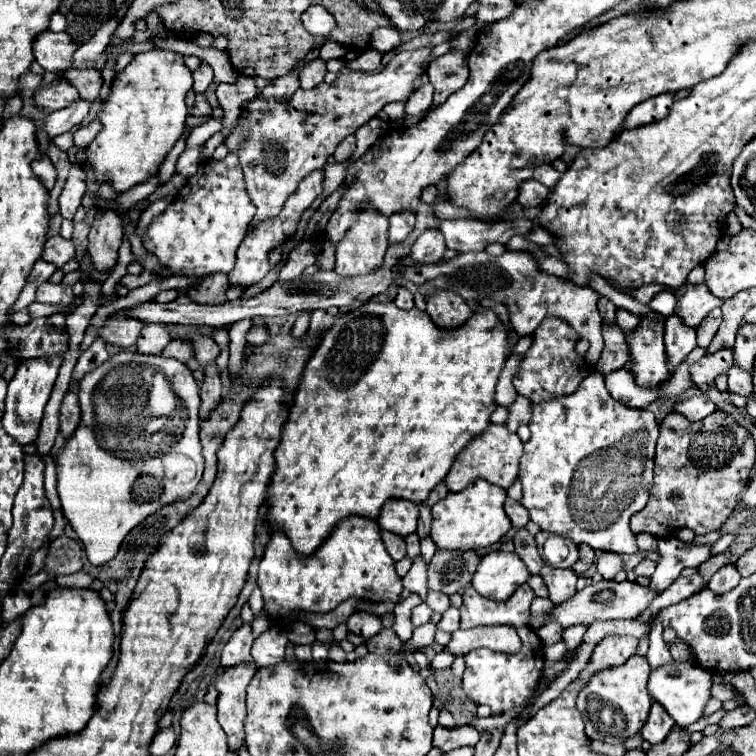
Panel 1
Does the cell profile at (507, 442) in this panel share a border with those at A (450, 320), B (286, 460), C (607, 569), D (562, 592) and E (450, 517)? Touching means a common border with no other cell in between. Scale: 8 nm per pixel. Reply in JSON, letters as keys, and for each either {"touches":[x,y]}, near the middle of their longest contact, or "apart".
{"A":"apart","B":{"touches":[463,449]},"C":"apart","D":"apart","E":{"touches":[476,480]}}

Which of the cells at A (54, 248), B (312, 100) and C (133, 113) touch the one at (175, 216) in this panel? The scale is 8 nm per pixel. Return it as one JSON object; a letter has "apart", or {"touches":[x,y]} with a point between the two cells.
{"A":"apart","B":{"touches":[246,189]},"C":"apart"}

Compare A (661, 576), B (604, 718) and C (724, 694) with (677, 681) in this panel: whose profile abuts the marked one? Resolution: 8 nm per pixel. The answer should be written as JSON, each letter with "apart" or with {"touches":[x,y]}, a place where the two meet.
{"A":"apart","B":{"touches":[647,687]},"C":{"touches":[710,692]}}

